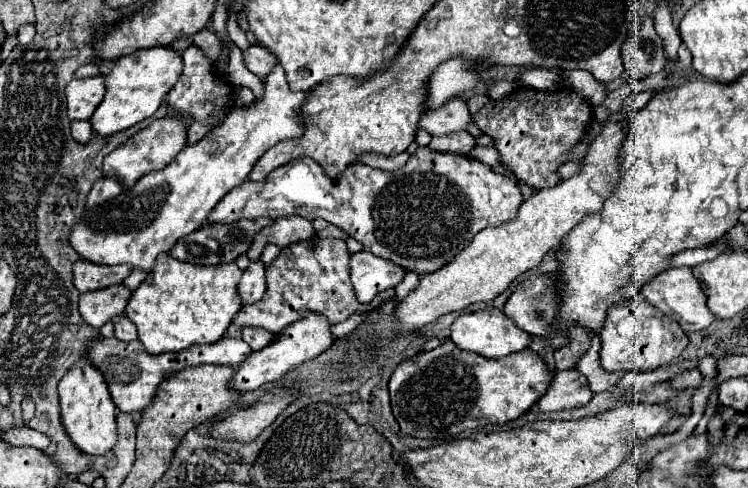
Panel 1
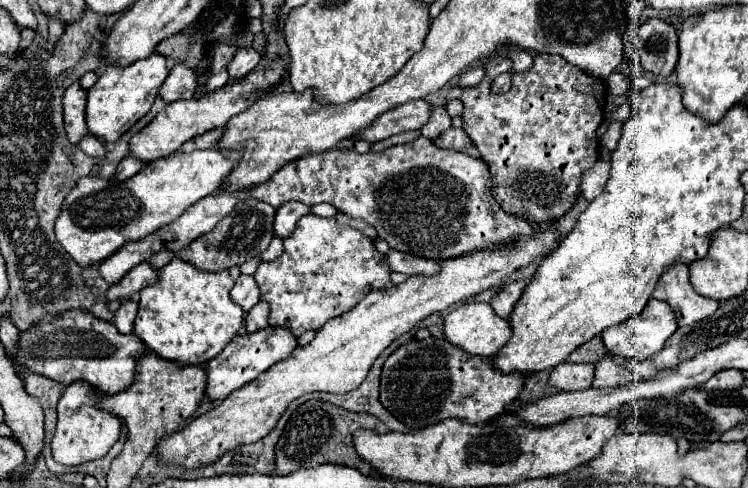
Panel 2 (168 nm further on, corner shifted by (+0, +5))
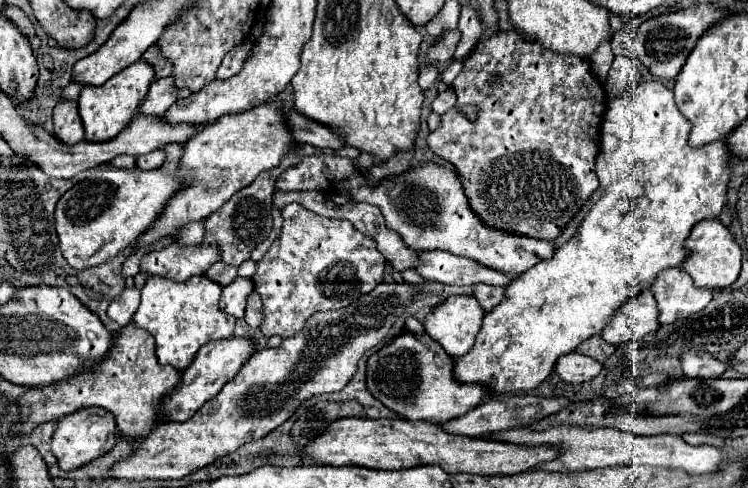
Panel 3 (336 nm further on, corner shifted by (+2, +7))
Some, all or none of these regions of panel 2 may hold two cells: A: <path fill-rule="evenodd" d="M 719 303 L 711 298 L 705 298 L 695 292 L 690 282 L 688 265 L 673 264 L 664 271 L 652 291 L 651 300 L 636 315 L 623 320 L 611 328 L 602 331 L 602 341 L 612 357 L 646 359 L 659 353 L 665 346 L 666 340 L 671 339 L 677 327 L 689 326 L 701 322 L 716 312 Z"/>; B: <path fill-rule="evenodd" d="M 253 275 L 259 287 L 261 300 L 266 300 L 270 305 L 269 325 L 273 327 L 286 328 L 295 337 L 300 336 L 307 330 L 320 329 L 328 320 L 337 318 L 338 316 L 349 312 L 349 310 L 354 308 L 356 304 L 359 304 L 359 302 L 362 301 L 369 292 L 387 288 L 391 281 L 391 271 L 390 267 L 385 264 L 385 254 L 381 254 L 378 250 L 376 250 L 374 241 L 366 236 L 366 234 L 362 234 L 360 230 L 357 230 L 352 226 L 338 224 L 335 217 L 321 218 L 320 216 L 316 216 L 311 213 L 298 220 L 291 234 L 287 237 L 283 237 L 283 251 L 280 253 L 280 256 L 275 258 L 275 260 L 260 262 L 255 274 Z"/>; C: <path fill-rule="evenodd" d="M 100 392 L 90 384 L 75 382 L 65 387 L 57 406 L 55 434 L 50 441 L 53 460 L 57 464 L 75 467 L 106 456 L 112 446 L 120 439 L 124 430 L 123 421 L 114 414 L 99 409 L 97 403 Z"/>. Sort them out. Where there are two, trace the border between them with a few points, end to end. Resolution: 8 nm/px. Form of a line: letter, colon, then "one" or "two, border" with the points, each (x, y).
A: two, border (651, 298), (654, 297), (668, 304), (675, 316), (677, 326)
B: one
C: one

